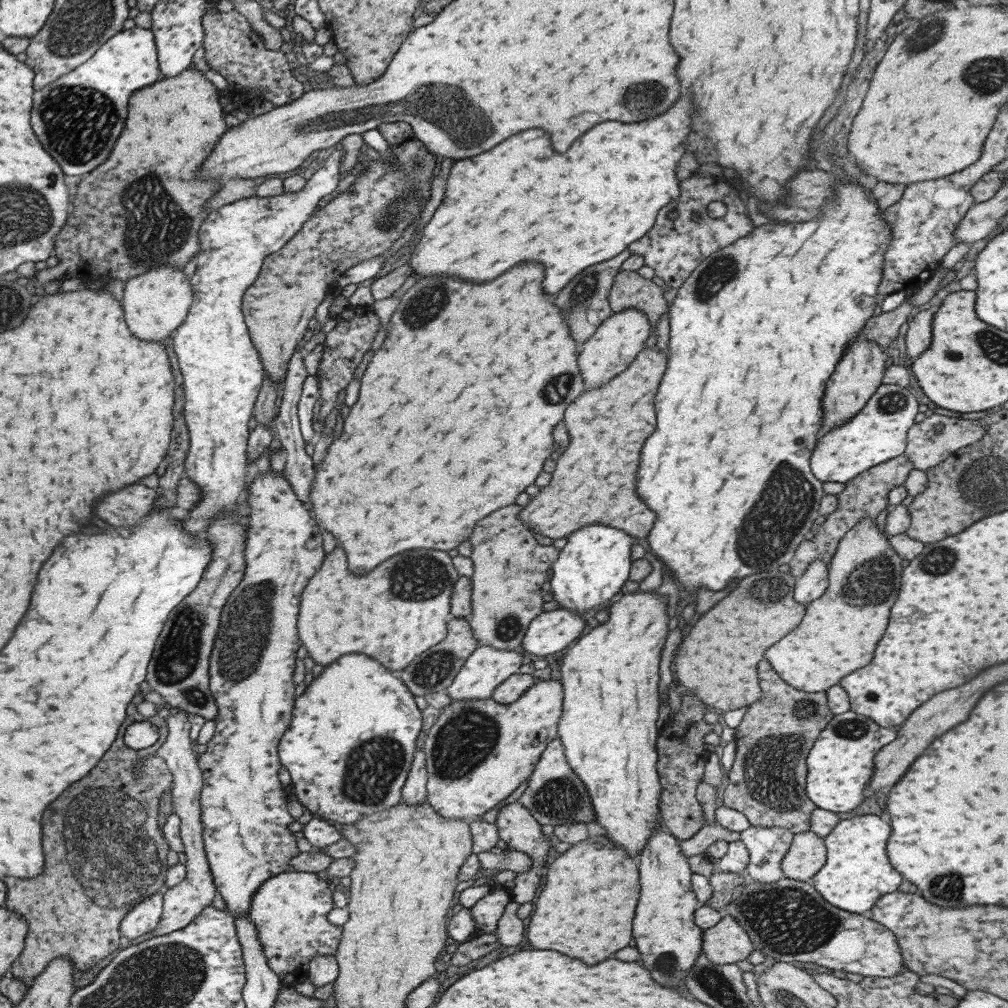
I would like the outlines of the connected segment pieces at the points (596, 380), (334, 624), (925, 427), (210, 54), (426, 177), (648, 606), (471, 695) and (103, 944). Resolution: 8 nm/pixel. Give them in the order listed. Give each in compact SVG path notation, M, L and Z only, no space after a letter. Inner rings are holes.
M628 307L606 318L598 330L588 340L583 341L584 352L580 352L578 356L578 366L580 366L586 390L596 386L600 388L609 383L614 376L623 373L636 355L645 348L646 340L651 335L652 327L648 316L644 316L641 310L634 307Z
M336 546L301 593L297 618L300 640L322 666L338 656L362 652L390 670L403 670L420 653L444 640L452 617L451 594L458 579L453 559L446 552L428 548L396 554L372 572L354 576L348 570L344 550Z
M933 414L909 428L903 454L909 458L914 469L927 471L946 460L958 449L984 438L986 430L987 425L982 425L980 421L944 418L942 415Z
M218 9L209 10L202 17L201 23L205 32L204 58L211 68L217 70L230 84L255 88L257 96L270 100L275 107L298 100L303 95L305 81L300 74L290 70L283 50L267 50L262 37L250 27L244 15L235 10L229 13L220 12Z
M400 121L399 123L389 122L379 124L377 128L382 136L388 141L388 144L393 150L394 156L397 157L398 167L392 167L392 165L388 165L388 163L384 163L381 158L380 161L372 161L371 165L368 169L364 171L363 174L360 175L355 181L352 183L350 187L354 188L353 193L340 193L338 197L335 197L330 201L326 206L321 209L316 209L316 213L312 214L311 217L304 223L302 229L300 229L288 242L285 244L279 251L272 253L265 260L261 274L259 278L252 284L252 287L249 287L247 292L244 293L243 296L243 313L245 318L245 324L248 327L252 342L255 344L256 350L260 354L260 360L265 370L265 374L271 378L271 380L275 380L275 382L279 382L283 378L285 378L285 374L287 373L287 368L289 365L289 360L291 356L294 354L294 351L297 349L296 345L302 337L306 330L309 327L313 326L314 318L316 314L316 308L318 305L324 300L324 297L328 293L335 292L339 280L341 276L345 276L346 271L350 268L360 264L363 260L369 260L371 258L379 258L383 252L386 252L400 236L402 236L402 232L404 229L416 218L416 214L420 212L420 208L425 206L426 202L430 199L431 195L431 182L432 182L432 170L436 166L436 154L430 152L425 146L424 143L418 140L415 137L414 131L412 127L406 123Z
M655 590L648 592L636 591L622 596L620 600L612 601L608 606L609 619L594 627L588 634L580 637L578 642L567 650L564 654L561 670L561 681L563 684L563 713L559 720L557 736L562 741L564 754L568 766L582 779L588 789L590 800L592 800L592 810L594 810L596 820L600 826L604 827L604 836L610 839L617 847L624 849L628 856L640 854L647 843L648 837L663 825L660 820L660 796L662 785L658 777L658 760L660 754L658 750L659 731L656 726L658 720L658 708L660 708L660 697L658 695L658 680L660 680L660 652L662 646L666 644L666 634L668 634L668 602L664 600L664 595L657 594Z
M480 644L479 647L465 660L459 668L446 694L454 700L487 699L491 698L495 688L510 676L519 672L526 652L517 650L498 650L490 645Z
M128 705L128 716L119 730L119 737L113 743L105 756L84 780L68 786L58 800L54 800L42 818L42 844L44 844L44 872L36 878L4 878L8 886L6 908L16 910L26 916L28 920L28 936L26 946L22 949L16 964L12 963L12 976L22 981L23 978L38 976L46 964L56 956L68 956L76 970L87 970L90 966L98 964L103 958L112 954L117 948L122 948L125 943L119 931L119 924L126 913L135 907L148 895L153 895L165 883L170 867L166 863L166 854L170 850L163 831L158 829L159 799L164 792L172 788L173 776L167 768L166 762L156 756L161 744L166 741L169 728L166 719L157 714L153 717L144 717L136 711L136 705ZM148 721L160 728L160 738L150 748L134 751L125 746L124 734L126 729L135 722Z

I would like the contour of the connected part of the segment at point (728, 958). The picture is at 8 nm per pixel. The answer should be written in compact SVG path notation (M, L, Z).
M723 915L718 924L703 931L702 952L714 964L736 964L754 950L748 933L733 916Z

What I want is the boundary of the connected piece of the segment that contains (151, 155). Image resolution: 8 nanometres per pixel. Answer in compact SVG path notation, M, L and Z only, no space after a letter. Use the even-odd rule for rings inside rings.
M195 66L186 68L180 75L161 78L158 84L140 88L130 96L128 120L122 136L116 140L114 152L108 156L108 160L88 172L88 176L79 183L65 225L54 238L54 255L59 260L58 268L52 268L50 276L40 278L40 282L62 281L66 286L87 285L97 280L103 283L111 280L128 282L133 276L160 266L183 269L189 260L198 256L200 225L210 212L205 204L222 188L222 184L219 180L209 178L206 182L202 182L202 178L200 182L192 182L196 178L192 174L208 158L220 136L227 131L226 123L222 120L226 112L222 112L218 88ZM144 190L166 190L176 196L144 194Z

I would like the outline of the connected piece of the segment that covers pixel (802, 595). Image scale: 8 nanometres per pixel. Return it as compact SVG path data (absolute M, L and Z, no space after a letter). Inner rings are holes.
M816 558L795 582L794 596L800 604L810 604L812 600L820 598L828 588L829 562L823 558Z

